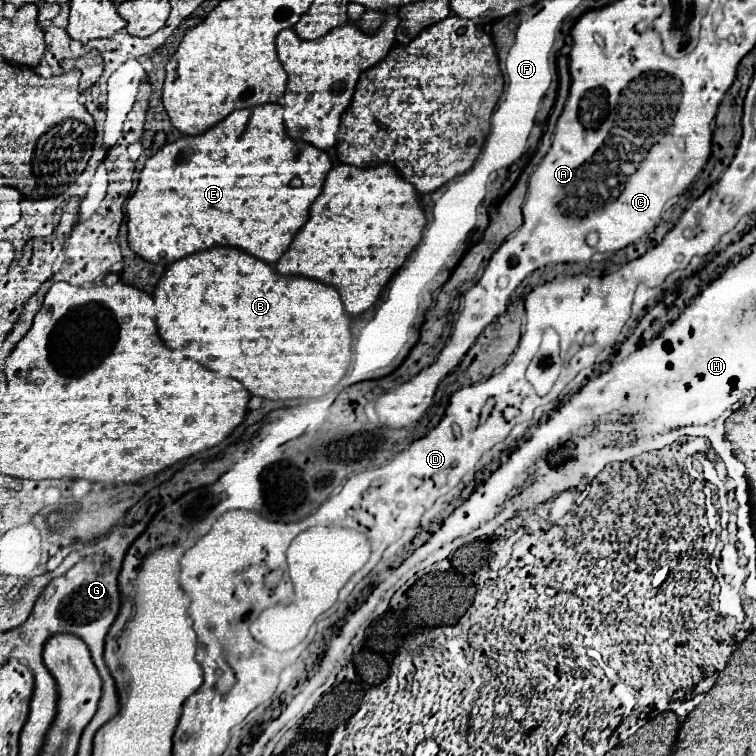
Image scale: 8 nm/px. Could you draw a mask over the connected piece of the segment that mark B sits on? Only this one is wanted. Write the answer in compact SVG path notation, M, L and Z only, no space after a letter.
M214 247L214 249L208 249L208 251L196 253L196 255L188 255L180 261L176 261L176 263L168 265L166 273L162 275L160 283L156 285L154 301L158 303L158 309L154 302L154 309L150 309L150 311L156 311L158 335L164 341L166 347L170 347L174 351L182 351L184 359L192 359L192 361L204 365L206 369L210 369L214 373L220 373L222 377L232 377L232 379L240 381L250 395L258 395L258 397L264 397L264 399L274 399L274 401L276 399L298 399L298 397L318 399L318 397L330 393L340 383L340 379L344 377L344 373L348 369L350 357L352 357L352 351L350 351L350 347L352 347L350 319L348 319L348 313L344 311L340 295L336 293L334 287L330 289L328 285L322 285L318 281L312 283L308 277L278 275L272 265L262 263L260 259L248 255L246 251L234 249L234 247Z

